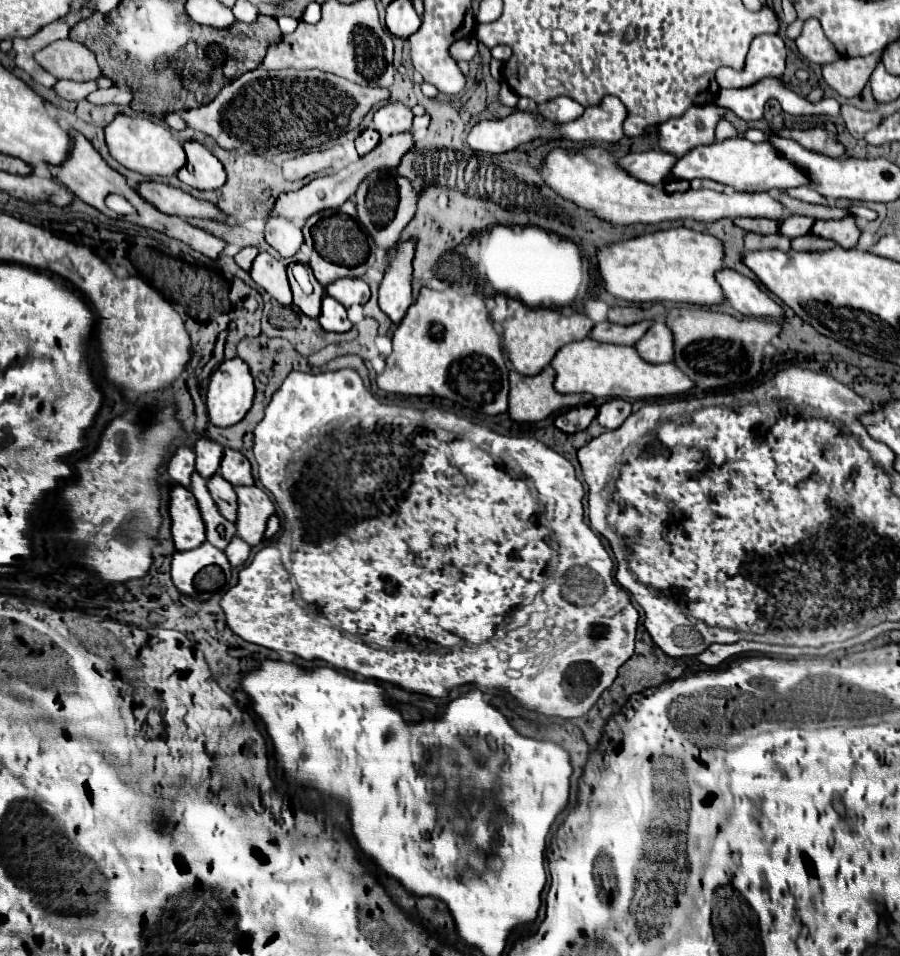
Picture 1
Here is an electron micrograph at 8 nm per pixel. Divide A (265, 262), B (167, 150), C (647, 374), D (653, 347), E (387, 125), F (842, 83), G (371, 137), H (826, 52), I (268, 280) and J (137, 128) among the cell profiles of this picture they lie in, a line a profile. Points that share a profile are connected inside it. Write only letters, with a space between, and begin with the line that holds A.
A I
B J
C
D
E
F
G
H

